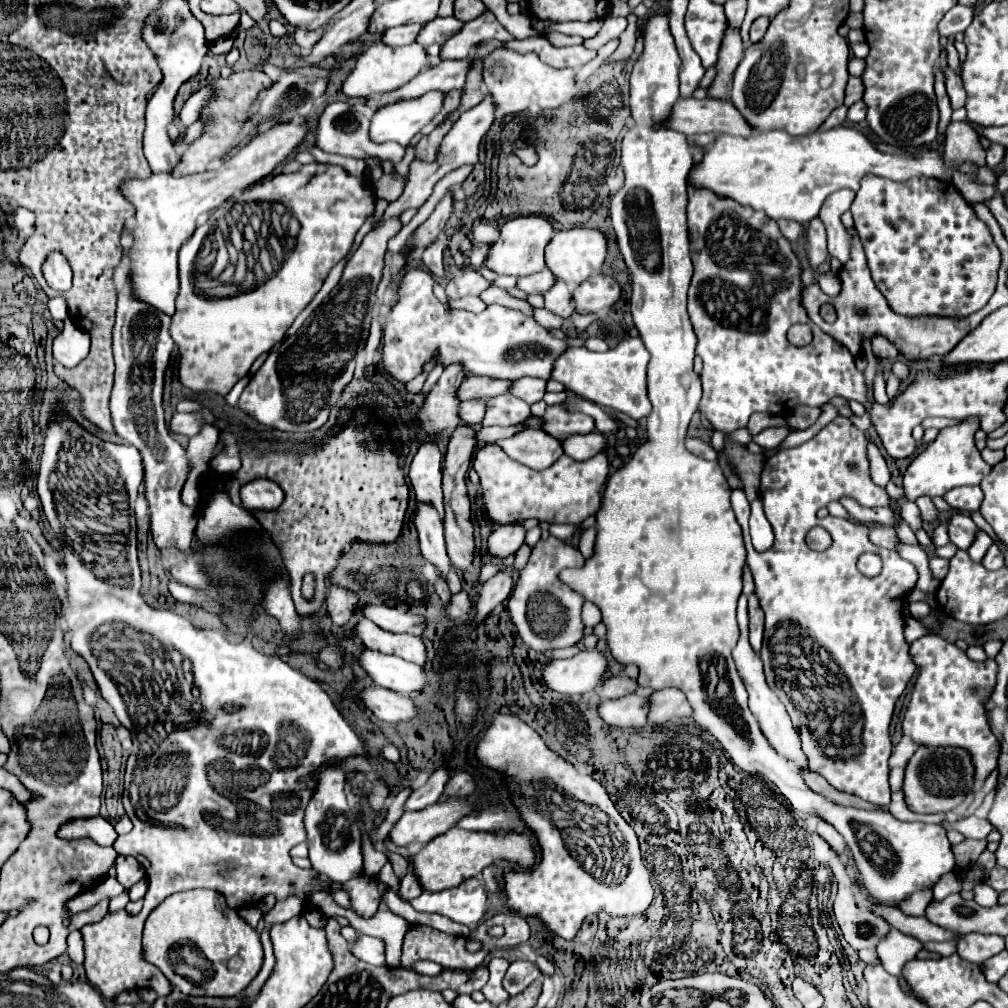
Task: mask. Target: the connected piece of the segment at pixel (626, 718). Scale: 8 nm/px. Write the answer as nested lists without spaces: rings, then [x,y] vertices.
[[[630,694],[616,700],[602,700],[598,712],[602,720],[618,728],[642,728],[648,724],[648,698]]]

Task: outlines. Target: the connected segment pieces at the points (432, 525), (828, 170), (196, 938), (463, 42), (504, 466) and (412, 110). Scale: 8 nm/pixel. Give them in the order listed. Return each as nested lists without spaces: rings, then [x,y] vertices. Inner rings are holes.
[[[418,502],[416,506],[416,528],[420,536],[420,550],[426,564],[434,566],[442,578],[446,578],[450,570],[450,558],[446,554],[444,530],[438,512],[430,504]]]
[[[838,126],[838,128],[832,128],[828,132],[814,132],[814,134],[796,136],[796,138],[788,136],[788,132],[780,132],[780,130],[754,134],[750,138],[720,134],[718,140],[714,142],[714,146],[704,152],[704,160],[696,168],[692,168],[690,180],[696,186],[700,186],[700,188],[710,188],[718,196],[726,196],[726,198],[736,200],[738,204],[762,210],[762,212],[766,212],[774,220],[778,220],[778,218],[790,218],[790,220],[798,220],[798,222],[806,224],[806,222],[810,222],[812,218],[818,216],[820,206],[824,204],[824,200],[826,200],[828,194],[832,194],[832,192],[836,192],[840,188],[858,190],[860,188],[860,180],[866,174],[874,174],[874,176],[880,176],[880,178],[896,180],[896,182],[904,182],[904,180],[914,178],[914,176],[952,180],[952,172],[954,170],[970,176],[978,184],[990,184],[992,186],[998,180],[996,178],[996,170],[992,170],[988,166],[976,166],[976,164],[964,162],[964,164],[960,164],[956,168],[950,168],[950,166],[946,166],[944,154],[940,150],[934,150],[934,148],[914,148],[908,154],[880,152],[858,130],[846,128],[846,126]]]
[[[204,888],[172,894],[158,908],[154,908],[146,920],[142,944],[144,944],[144,960],[150,962],[150,952],[154,952],[152,962],[162,970],[162,974],[172,982],[174,988],[178,988],[188,996],[238,996],[256,978],[264,962],[264,950],[258,932],[256,930],[250,932],[250,924],[246,924],[246,920],[238,914],[238,910],[228,908],[224,904],[224,896],[220,896],[220,892]],[[184,942],[194,944],[212,962],[214,974],[210,980],[194,984],[174,972],[166,952],[170,952],[172,946]]]
[[[486,12],[482,14],[480,18],[472,20],[472,22],[466,22],[464,28],[454,34],[444,46],[442,46],[442,52],[440,56],[446,60],[446,58],[452,58],[452,60],[458,60],[458,58],[466,58],[470,54],[470,50],[482,42],[482,40],[500,40],[500,42],[508,42],[512,40],[514,36],[496,20],[496,16],[492,12]]]
[[[498,444],[480,448],[472,464],[480,474],[484,508],[488,510],[488,516],[498,524],[514,524],[528,518],[538,518],[540,522],[550,524],[580,524],[600,510],[602,490],[610,474],[610,464],[604,452],[586,462],[576,462],[568,456],[560,456],[560,460],[556,460],[556,464],[552,464],[548,470],[538,472],[516,464],[516,460],[512,460]]]
[[[428,92],[416,100],[400,100],[378,108],[372,116],[370,138],[374,142],[400,142],[408,146],[410,140],[430,124],[442,110],[444,92]]]

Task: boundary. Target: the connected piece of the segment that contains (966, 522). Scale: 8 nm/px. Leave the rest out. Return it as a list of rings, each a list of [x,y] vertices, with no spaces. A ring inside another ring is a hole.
[[[954,512],[954,516],[948,522],[948,534],[950,540],[960,548],[960,550],[968,550],[978,534],[978,526],[972,522],[972,518],[968,514],[962,512]]]

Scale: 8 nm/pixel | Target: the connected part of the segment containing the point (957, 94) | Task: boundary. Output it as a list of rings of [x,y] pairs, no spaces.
[[[948,66],[944,68],[944,74],[946,74],[946,90],[948,90],[948,96],[952,102],[952,110],[962,108],[966,104],[966,92],[962,86],[962,78],[958,74],[954,74]]]

